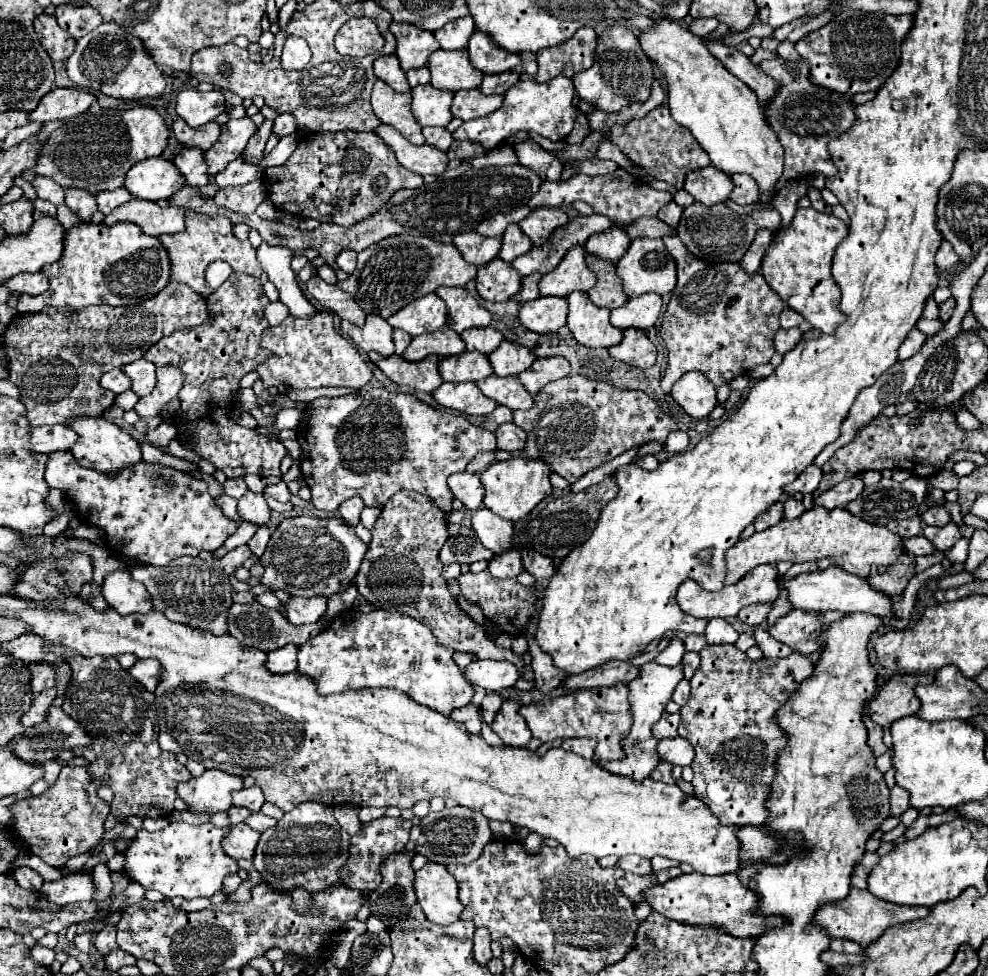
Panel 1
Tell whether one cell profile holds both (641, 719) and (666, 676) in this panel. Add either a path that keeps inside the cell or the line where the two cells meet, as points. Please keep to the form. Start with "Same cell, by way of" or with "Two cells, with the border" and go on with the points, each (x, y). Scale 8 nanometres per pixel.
Same cell, by way of (652, 697)

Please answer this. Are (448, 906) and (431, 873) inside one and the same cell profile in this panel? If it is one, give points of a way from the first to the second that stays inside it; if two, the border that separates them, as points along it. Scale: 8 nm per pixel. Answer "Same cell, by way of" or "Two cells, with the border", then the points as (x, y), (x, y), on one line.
Same cell, by way of (429, 893)

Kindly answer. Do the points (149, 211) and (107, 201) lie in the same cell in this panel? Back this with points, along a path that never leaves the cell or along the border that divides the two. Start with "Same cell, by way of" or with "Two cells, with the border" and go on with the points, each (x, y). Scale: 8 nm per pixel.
Two cells, with the border (105, 217), (112, 210), (115, 210), (118, 206), (123, 206), (133, 197)

